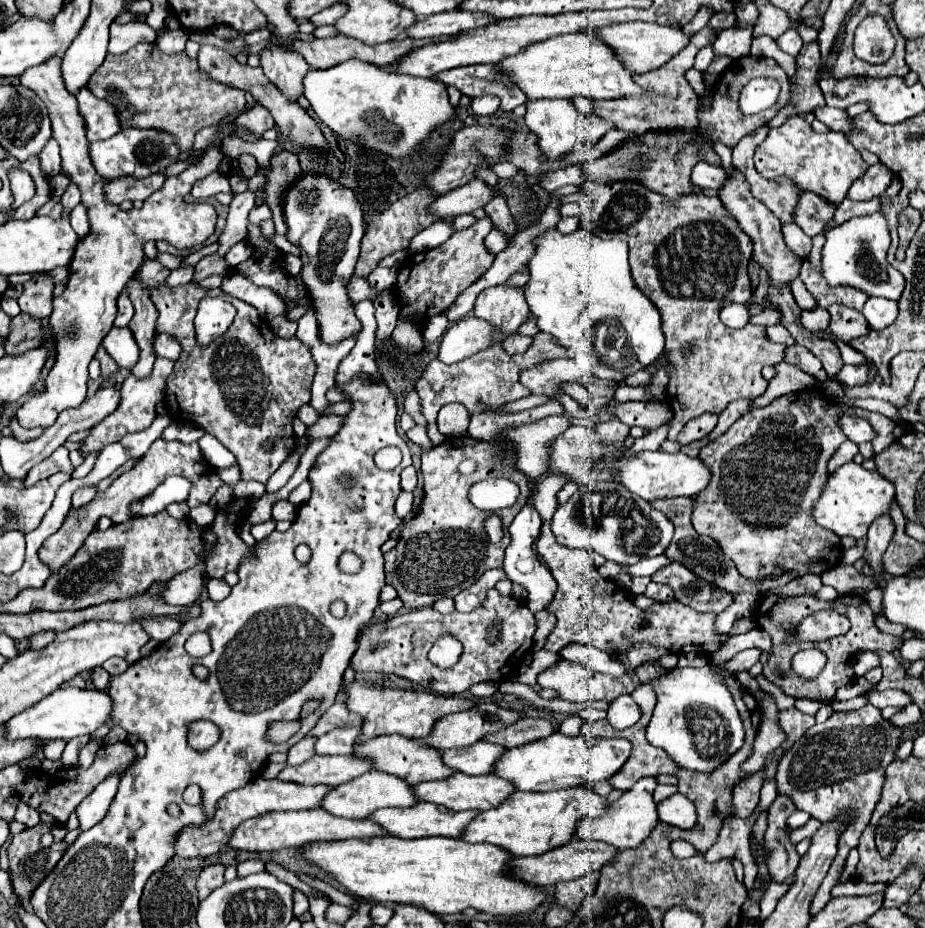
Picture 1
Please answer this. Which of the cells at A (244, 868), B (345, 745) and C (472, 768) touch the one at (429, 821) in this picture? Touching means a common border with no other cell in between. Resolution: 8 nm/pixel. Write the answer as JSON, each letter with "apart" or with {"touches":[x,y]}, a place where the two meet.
{"A":"apart","B":"apart","C":"apart"}

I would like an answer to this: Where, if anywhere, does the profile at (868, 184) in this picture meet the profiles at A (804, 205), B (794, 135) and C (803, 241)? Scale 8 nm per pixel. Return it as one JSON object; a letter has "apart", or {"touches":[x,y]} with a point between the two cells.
{"A":"apart","B":{"touches":[855,180]},"C":"apart"}

